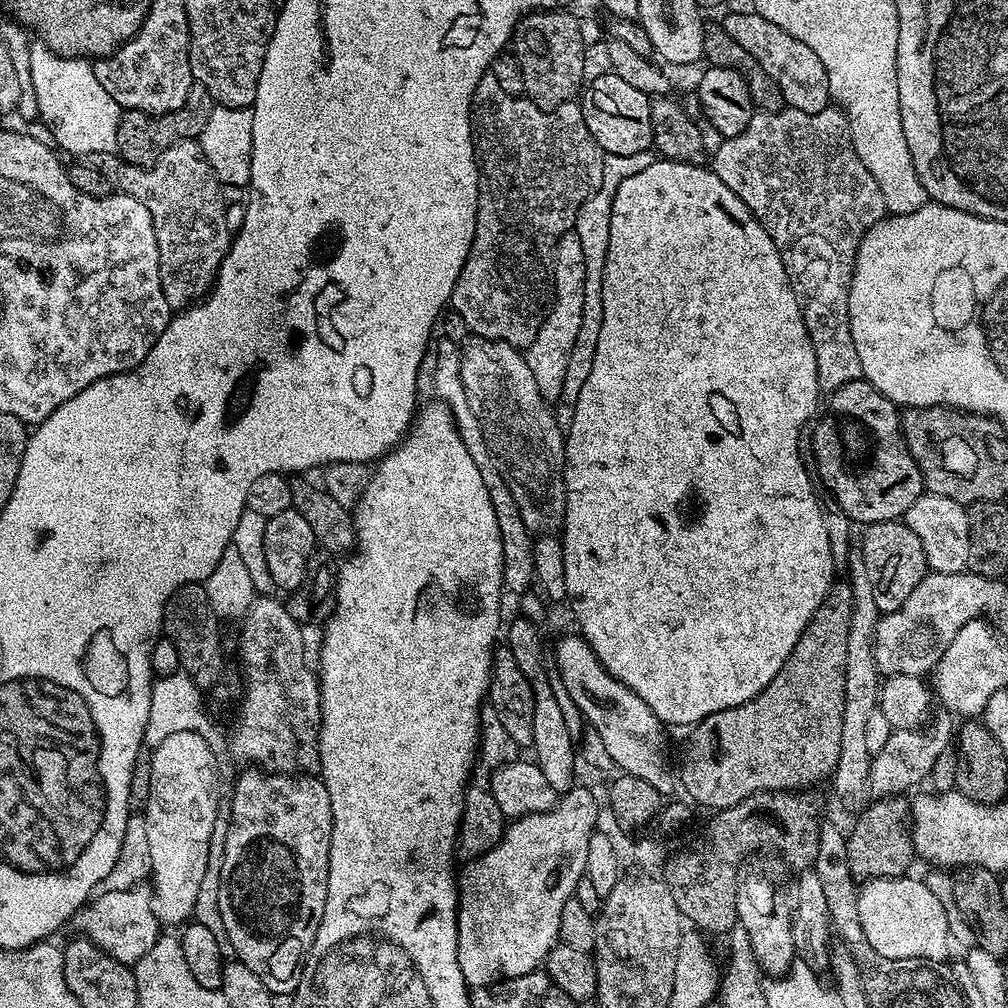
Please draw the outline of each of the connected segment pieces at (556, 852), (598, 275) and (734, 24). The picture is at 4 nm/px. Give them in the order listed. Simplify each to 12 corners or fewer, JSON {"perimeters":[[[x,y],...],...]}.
{"perimeters":[[[588,788],[458,876],[469,989],[537,971],[587,873]],[[652,150],[605,155],[600,187],[574,231],[586,258],[582,326],[554,404],[566,434],[602,334],[602,274],[621,182],[657,159]],[[754,10],[722,26],[778,82],[785,105],[830,104],[822,58]]]}

